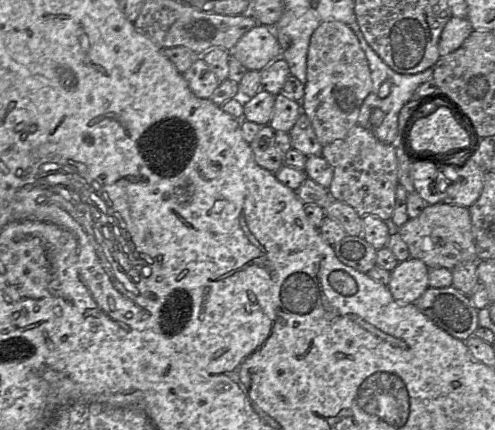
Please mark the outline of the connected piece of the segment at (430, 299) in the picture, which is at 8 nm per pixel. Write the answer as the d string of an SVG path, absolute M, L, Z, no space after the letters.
M428 287L413 303L438 327L465 342L479 327L478 310L455 287Z

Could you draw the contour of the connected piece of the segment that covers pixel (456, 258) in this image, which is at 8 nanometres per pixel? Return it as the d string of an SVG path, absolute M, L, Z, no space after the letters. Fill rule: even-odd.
M427 204L415 218L409 218L397 229L402 240L408 246L410 258L423 261L430 268L452 270L460 263L477 263L472 223L468 208L453 204Z

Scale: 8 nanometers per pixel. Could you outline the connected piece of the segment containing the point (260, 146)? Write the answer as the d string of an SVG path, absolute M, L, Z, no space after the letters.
M262 126L250 143L256 164L274 174L284 165L284 154L275 142L275 131L269 126Z

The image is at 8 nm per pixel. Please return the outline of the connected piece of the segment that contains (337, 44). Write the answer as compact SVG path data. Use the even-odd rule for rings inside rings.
M340 21L322 23L312 34L301 110L310 119L323 145L343 139L357 125L360 107L370 93L372 81L365 53L354 32Z

